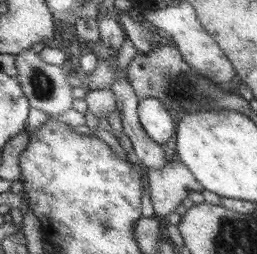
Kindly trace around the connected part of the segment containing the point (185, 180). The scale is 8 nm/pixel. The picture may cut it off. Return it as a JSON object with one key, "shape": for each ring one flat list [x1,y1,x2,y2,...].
{"shape":[[178,159,166,162,164,168,148,169,148,180,154,213,161,219,174,213,191,192,205,190]]}

